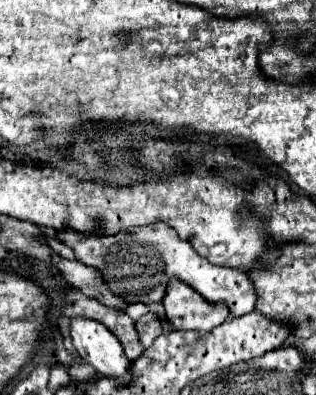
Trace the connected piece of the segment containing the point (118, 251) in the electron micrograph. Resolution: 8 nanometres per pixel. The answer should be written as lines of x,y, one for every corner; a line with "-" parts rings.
164,222
132,228
112,236
80,236
72,228
58,230
56,236
62,244
74,250
76,260
80,260
86,266
94,266
102,274
108,288
116,296
126,298
126,302
130,304
142,302
152,306
154,302
160,302
166,294
168,280
176,276
182,282
190,284
194,290
198,290
208,302
226,302
226,306
230,308
230,316
242,316
254,310
256,292
250,286
250,278
246,276
246,272
210,264
190,246
190,242
180,240
176,230

